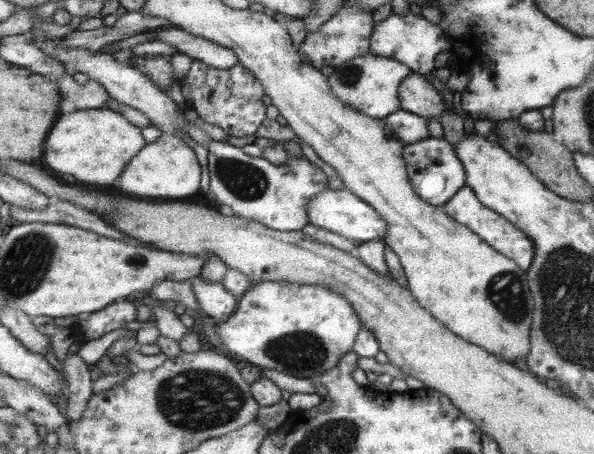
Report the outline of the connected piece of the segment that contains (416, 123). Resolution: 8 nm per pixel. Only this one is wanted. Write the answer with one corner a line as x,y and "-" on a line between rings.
400,108
400,110
393,112
384,119
392,128
392,132
396,132
396,136
406,145
430,137
428,124
424,117

